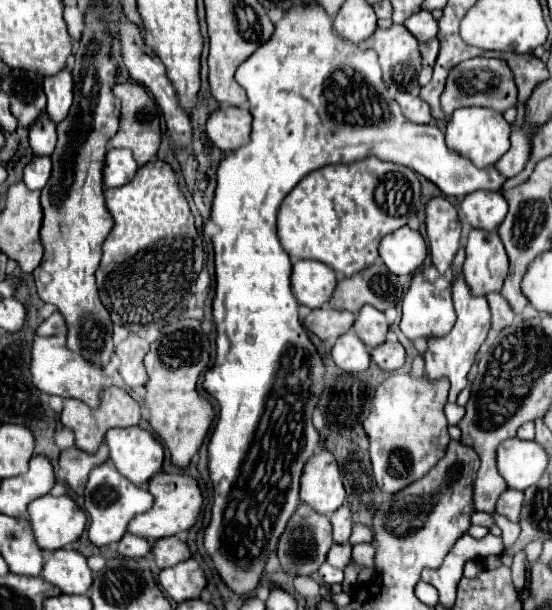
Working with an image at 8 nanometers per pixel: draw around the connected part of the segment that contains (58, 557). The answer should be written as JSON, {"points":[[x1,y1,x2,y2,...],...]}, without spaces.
{"points":[[73,548,49,552,45,556,41,576,49,584,57,586,63,594,87,594,93,582,85,556]]}

